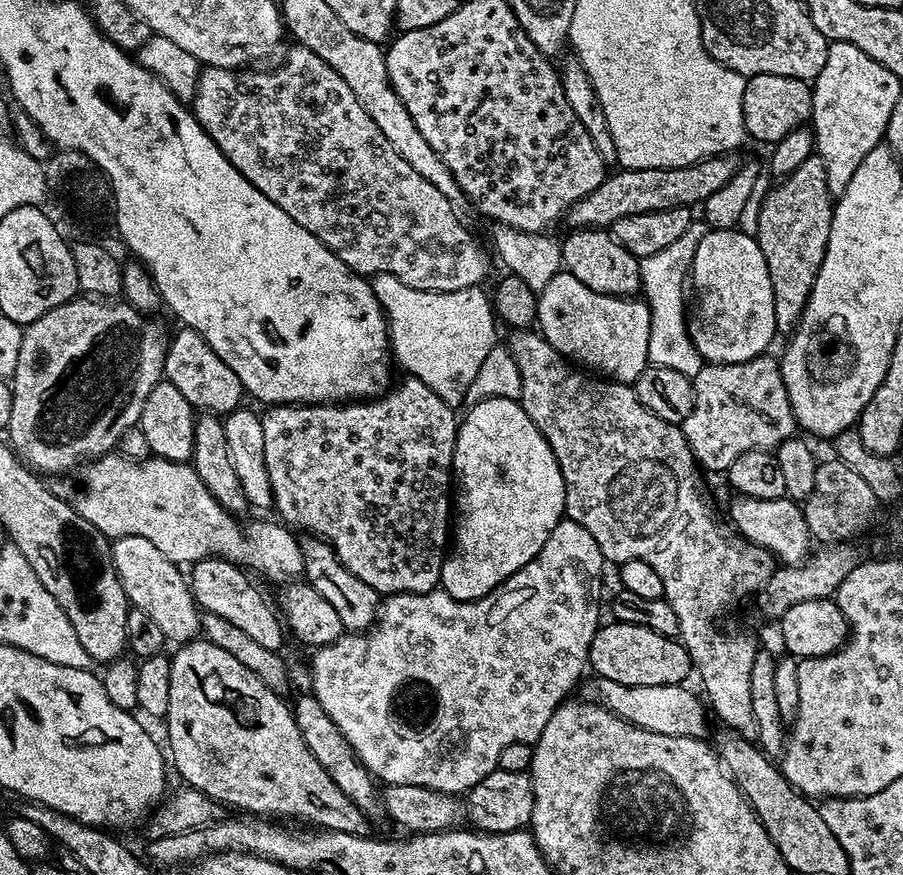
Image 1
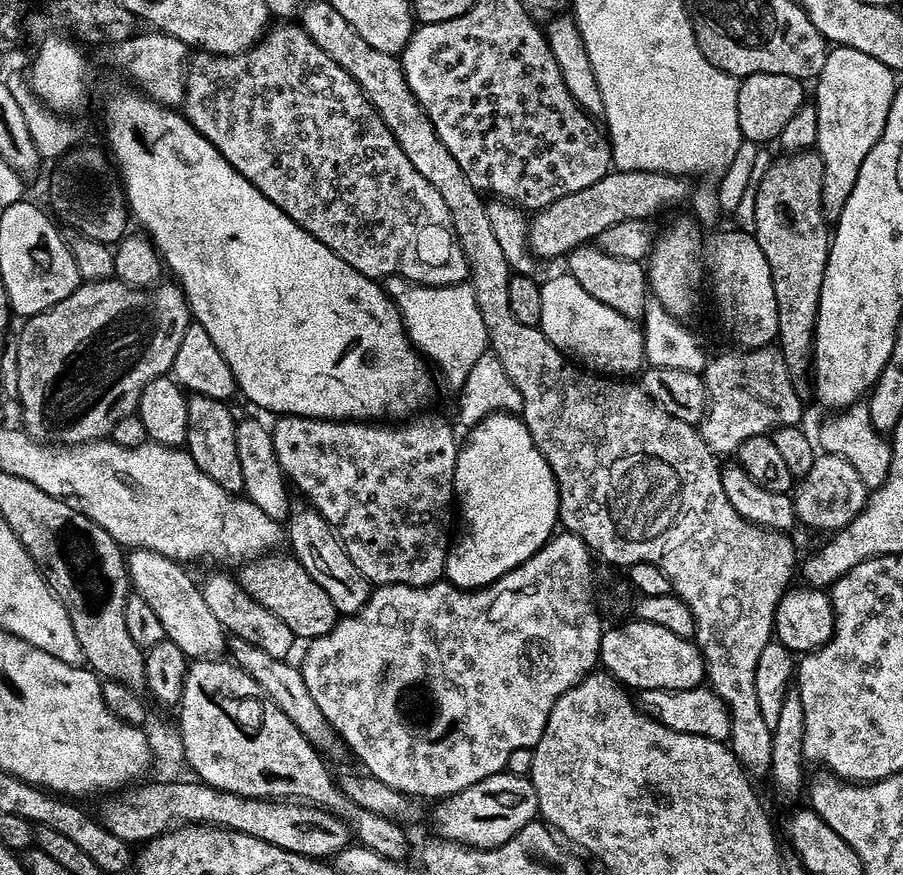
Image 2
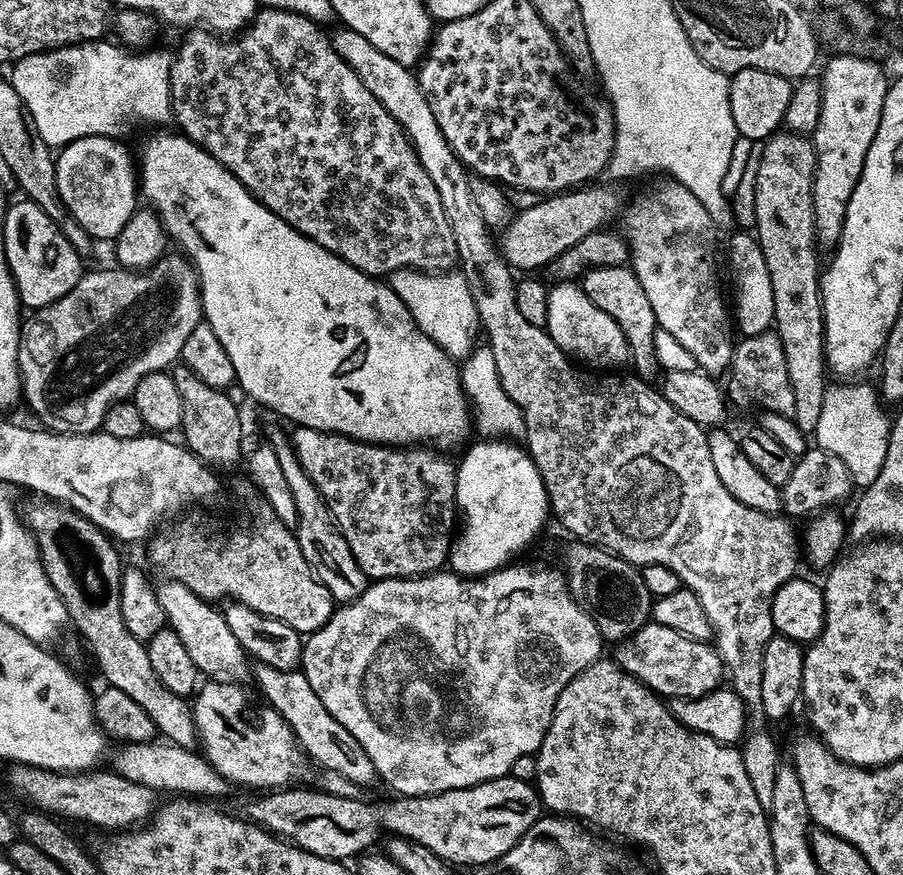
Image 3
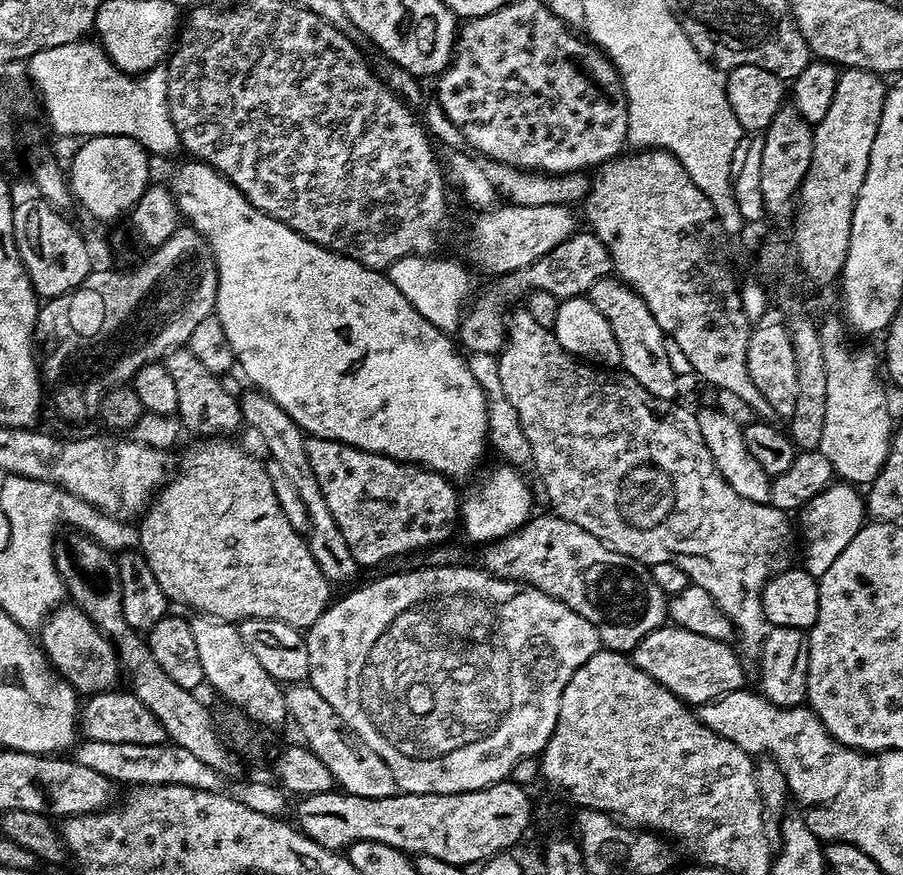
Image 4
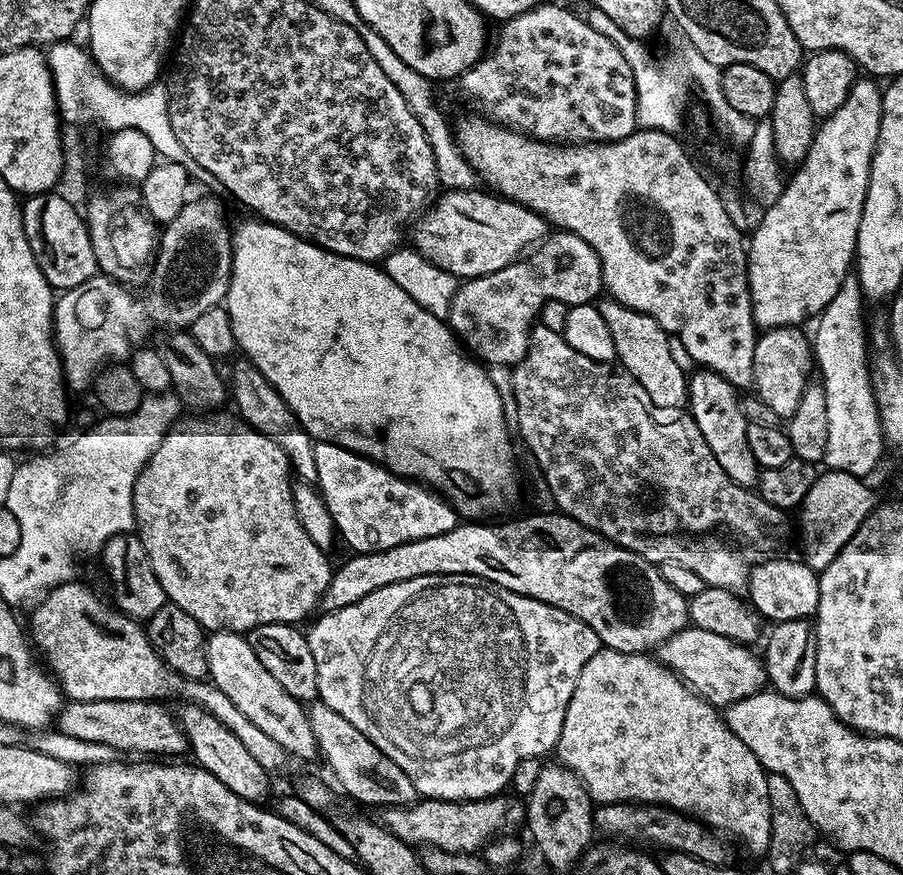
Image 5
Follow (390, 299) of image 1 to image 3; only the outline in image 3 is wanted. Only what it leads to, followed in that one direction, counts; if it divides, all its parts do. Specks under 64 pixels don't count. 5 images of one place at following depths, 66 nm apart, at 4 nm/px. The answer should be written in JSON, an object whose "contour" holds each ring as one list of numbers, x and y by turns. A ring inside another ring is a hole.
{"contour":[[403,268,402,270,398,270,397,272,391,273,387,277,387,284,392,287,392,289,398,294,398,298,402,298,402,302,404,305,410,310,410,314,414,318,414,322,421,328,434,343,444,351,447,356,453,358,463,358,468,355,469,352,472,351,473,348,477,347,478,340,476,340,476,332,478,336,478,329,480,328,480,316,476,313,476,307,474,306,474,298,470,294,470,290,468,289,468,283,466,282,466,278,464,277,463,272,459,270,445,270,443,272,438,272,435,274,429,274,427,272,418,272,415,268]]}

